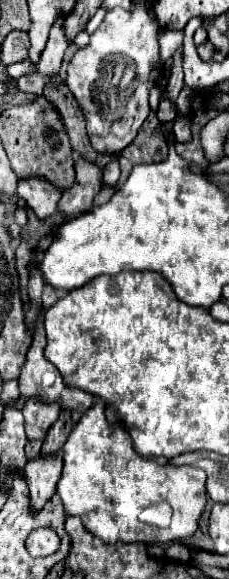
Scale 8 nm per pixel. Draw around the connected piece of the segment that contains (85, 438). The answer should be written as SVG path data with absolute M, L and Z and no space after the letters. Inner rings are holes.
M97 400L83 416L81 420L75 424L73 432L69 434L67 442L63 444L63 452L65 452L65 462L63 462L63 474L61 480L57 484L57 488L61 488L61 502L65 506L67 514L79 516L85 524L85 528L101 538L103 542L115 544L115 542L161 542L161 544L169 544L169 542L185 542L189 540L197 528L199 528L199 520L201 514L205 510L207 504L207 492L205 492L205 472L199 468L191 468L191 466L173 466L173 464L157 464L155 460L149 460L145 456L139 456L135 452L133 440L129 436L129 432L121 426L109 426L107 416L107 402ZM159 502L167 502L173 510L171 522L165 528L153 526L153 524L145 524L141 522L139 510L159 504Z

